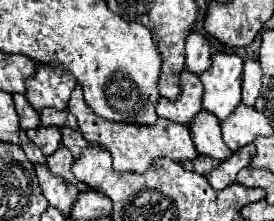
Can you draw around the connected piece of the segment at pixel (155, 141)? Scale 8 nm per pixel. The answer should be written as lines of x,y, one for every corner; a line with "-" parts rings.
79,84
71,92
69,112
77,116
79,128
81,128
83,136
89,142
101,144
101,146
105,146
111,152
113,168
119,170
119,172
145,172
151,166
151,162
155,158
159,158
159,156
171,158
175,162
181,162
185,158
189,158
189,160
197,158
197,150
193,146
193,140
189,136
189,128
187,126
175,124
175,122
163,120
163,118
159,118
151,126
143,126
143,124
115,124
111,120
99,120
99,116
95,116
95,112
91,112
87,102
83,100
83,90
79,88

